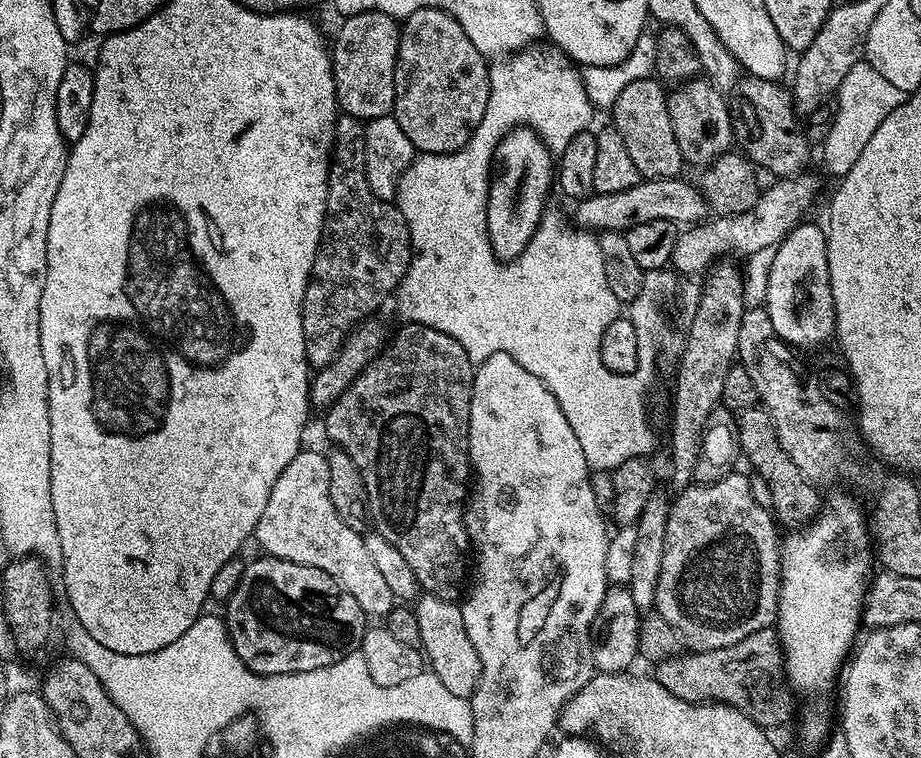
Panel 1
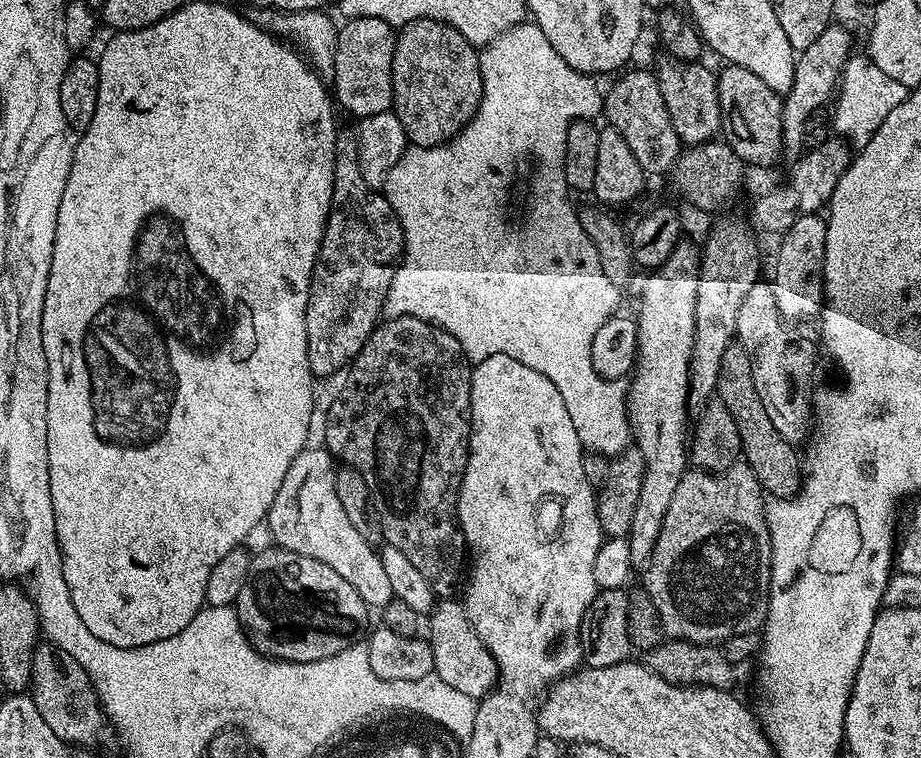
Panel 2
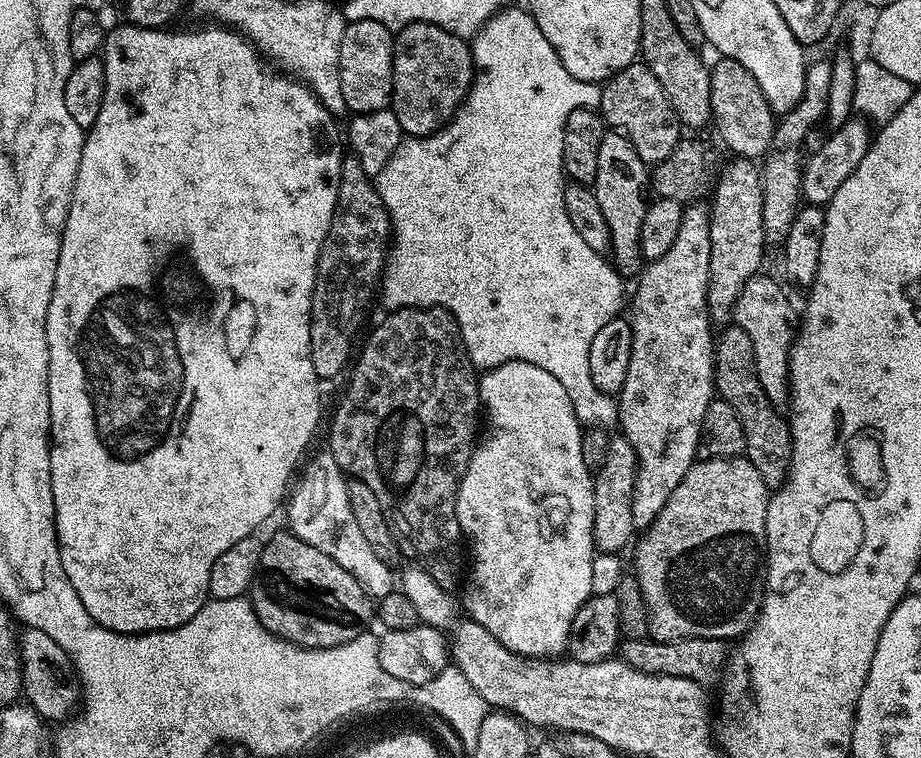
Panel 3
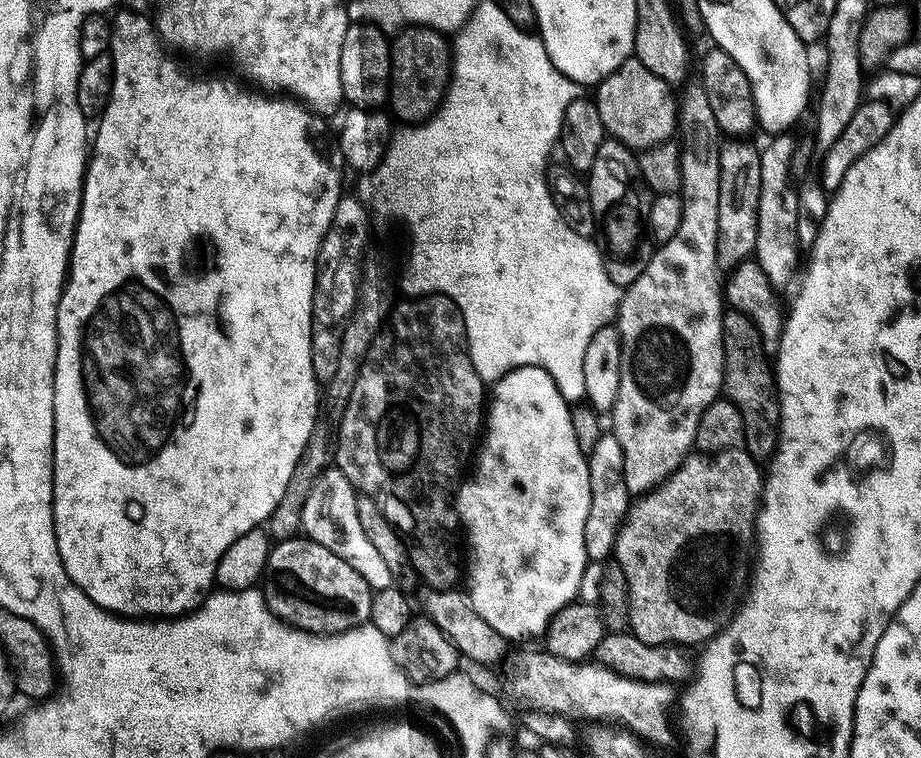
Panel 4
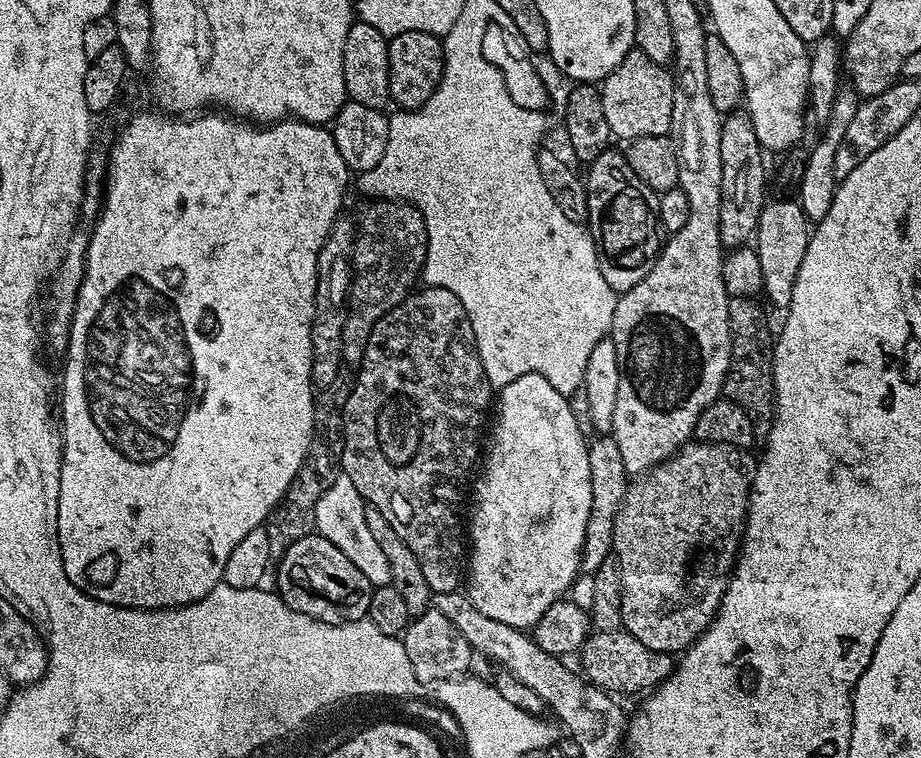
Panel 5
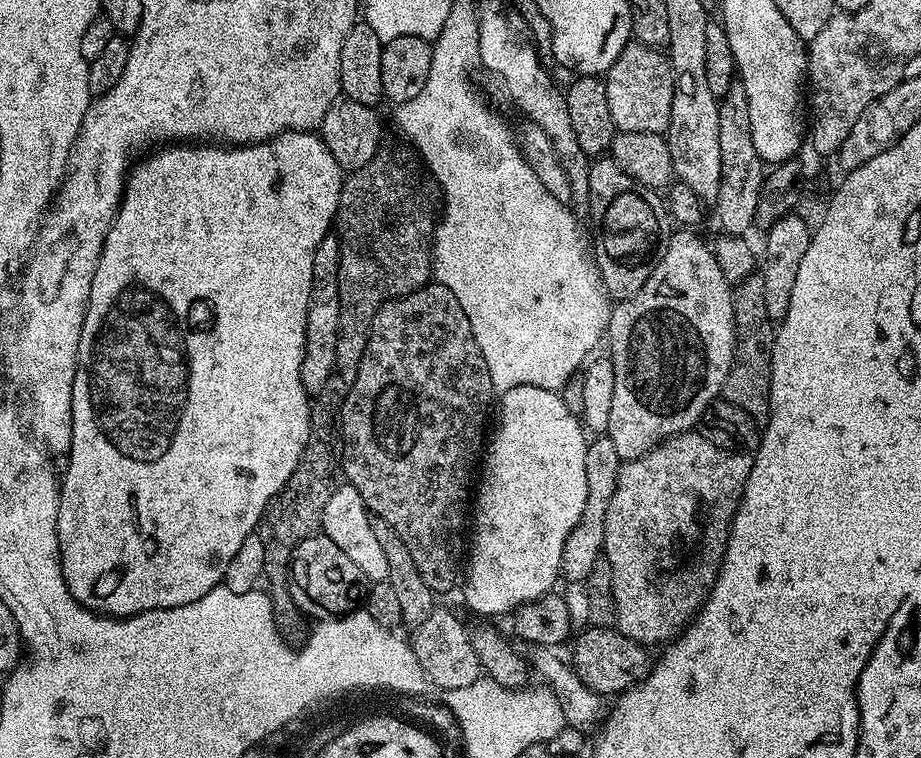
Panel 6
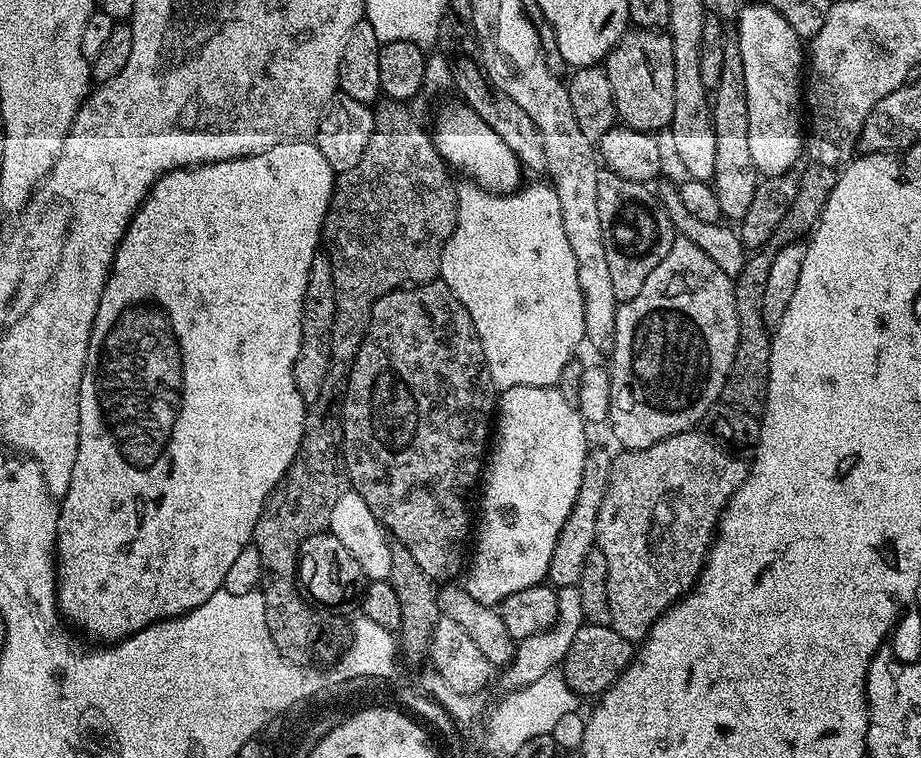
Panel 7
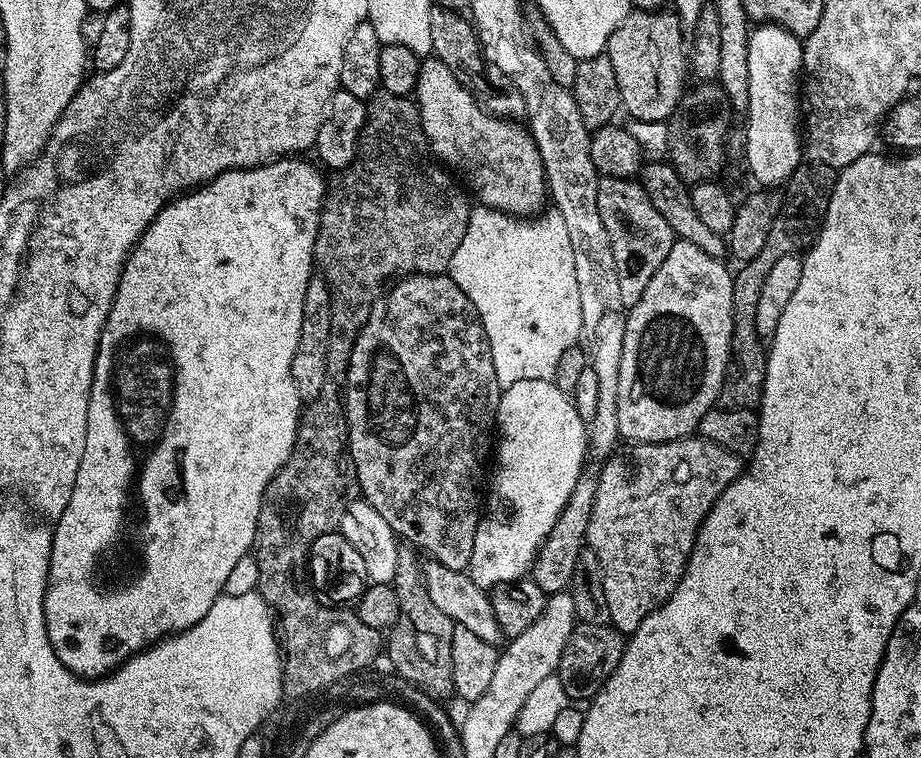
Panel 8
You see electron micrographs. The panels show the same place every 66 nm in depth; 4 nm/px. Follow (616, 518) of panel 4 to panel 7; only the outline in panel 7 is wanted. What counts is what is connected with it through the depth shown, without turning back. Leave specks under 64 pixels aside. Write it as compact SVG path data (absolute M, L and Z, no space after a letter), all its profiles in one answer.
M589 447L582 474L582 486L578 490L578 498L558 534L558 542L554 546L552 561L548 567L547 579L556 588L576 586L578 578L582 578L582 562L586 562L586 554L596 547L596 531L598 530L598 510L602 510L602 498L606 498L606 490L610 482L610 466L613 453L604 448Z

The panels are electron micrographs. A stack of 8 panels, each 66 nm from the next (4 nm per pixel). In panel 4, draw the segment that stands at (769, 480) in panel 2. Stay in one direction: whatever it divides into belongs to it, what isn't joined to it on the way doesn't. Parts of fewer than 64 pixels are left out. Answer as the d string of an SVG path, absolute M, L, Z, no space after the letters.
M735 310L724 314L724 387L723 395L742 414L743 449L757 462L771 461L780 447L780 402L770 360L764 357L766 341L758 334L758 326L746 314Z

